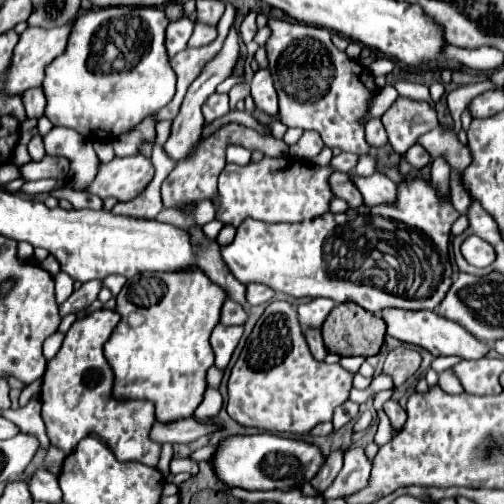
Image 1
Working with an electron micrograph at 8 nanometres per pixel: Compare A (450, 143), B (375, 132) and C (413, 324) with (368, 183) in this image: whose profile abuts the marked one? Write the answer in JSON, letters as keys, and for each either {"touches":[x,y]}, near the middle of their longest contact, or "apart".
{"A":"apart","B":"apart","C":"apart"}

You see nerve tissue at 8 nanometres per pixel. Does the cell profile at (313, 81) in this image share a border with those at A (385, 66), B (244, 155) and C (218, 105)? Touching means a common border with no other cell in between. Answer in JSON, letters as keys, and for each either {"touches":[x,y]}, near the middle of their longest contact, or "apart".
{"A":{"touches":[371,73]},"B":"apart","C":"apart"}

